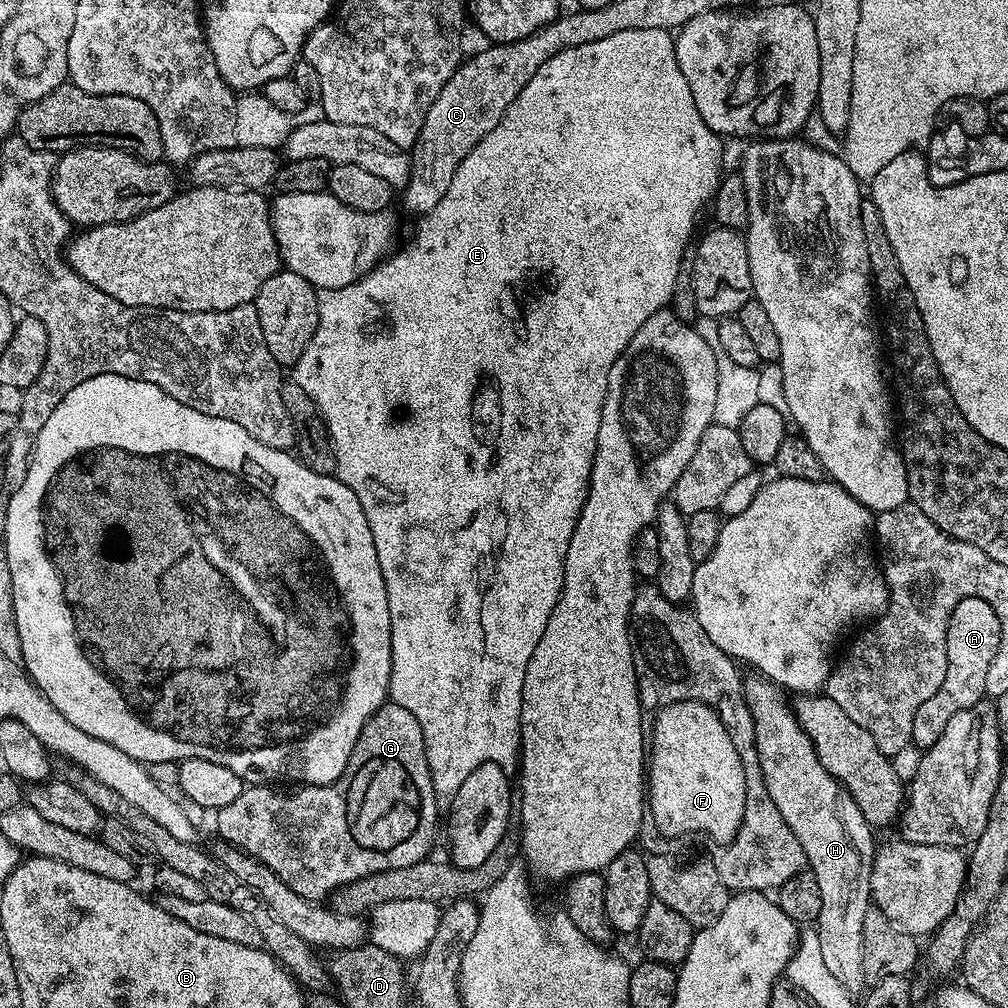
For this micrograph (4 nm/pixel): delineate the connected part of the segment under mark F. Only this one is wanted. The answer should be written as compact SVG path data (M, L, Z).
M683 700L659 709L655 713L656 725L650 728L650 759L646 764L646 808L650 813L650 820L656 823L656 828L664 836L688 836L691 832L701 832L709 836L717 846L723 846L736 837L736 832L744 820L744 807L746 806L746 778L744 777L744 763L738 758L738 750L734 750L734 742L730 742L730 734L720 720L714 708L707 704L700 704L697 700Z

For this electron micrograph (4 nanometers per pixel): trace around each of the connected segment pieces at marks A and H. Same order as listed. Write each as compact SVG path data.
M962 598L948 619L946 630L946 670L942 678L942 686L938 691L926 698L922 706L918 706L918 714L914 714L914 730L912 744L923 750L934 746L938 738L942 738L942 730L946 730L950 718L958 714L958 710L966 710L970 706L981 703L985 699L988 687L986 674L990 674L990 666L994 662L994 654L998 654L1000 645L1000 619L982 598Z
M759 675L743 681L746 706L754 718L754 736L756 749L760 759L760 769L766 782L766 790L778 806L778 814L786 818L786 826L802 842L802 850L808 859L808 868L814 874L818 894L822 894L822 910L815 922L818 942L822 942L822 959L826 966L842 986L853 994L865 991L866 981L862 970L862 922L866 918L866 910L872 904L872 891L870 890L870 874L872 873L872 860L876 856L877 841L872 841L874 829L866 822L862 810L858 810L858 802L850 798L850 794L837 780L822 766L806 730L796 720L792 711L789 697L785 689L779 684Z

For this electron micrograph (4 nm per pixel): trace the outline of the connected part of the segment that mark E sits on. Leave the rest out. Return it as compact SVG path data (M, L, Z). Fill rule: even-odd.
M623 32L610 34L610 38L598 38L598 42L590 42L587 48L571 48L562 50L562 54L554 54L530 82L526 82L526 90L519 96L515 104L508 107L508 115L500 121L500 127L495 128L490 136L484 137L483 144L474 146L466 158L454 170L454 182L450 182L446 194L442 194L442 202L434 206L434 210L423 213L419 217L420 225L416 233L408 240L405 248L397 247L392 255L380 261L361 280L355 280L350 286L342 286L334 290L323 290L318 295L318 330L314 330L314 338L302 350L302 358L291 369L291 379L314 402L320 411L324 425L328 427L328 436L332 439L332 449L336 459L335 477L354 494L358 494L358 502L362 502L362 514L366 527L372 535L374 550L378 550L378 566L382 566L382 578L386 582L386 598L390 602L390 622L392 623L392 673L388 694L391 703L406 706L414 718L418 718L418 726L422 726L422 738L426 742L426 762L430 766L430 774L434 782L434 794L437 801L448 802L458 794L458 786L466 782L467 776L473 770L478 770L482 762L500 764L506 770L517 767L522 755L520 751L520 715L522 714L522 682L526 678L526 666L530 666L530 654L534 654L534 646L538 646L538 638L542 638L542 630L546 630L546 622L554 610L564 585L564 559L570 546L570 538L574 534L574 526L578 522L578 514L586 502L588 479L592 473L594 450L598 442L598 426L602 402L606 398L606 382L610 374L610 366L626 350L630 338L638 334L642 322L661 310L669 307L678 274L682 270L680 264L684 260L684 251L689 251L692 236L692 216L700 212L700 207L707 205L716 195L716 188L722 179L720 159L724 156L721 137L710 134L706 122L702 122L702 114L698 114L698 106L694 106L694 94L690 94L690 86L686 86L686 78L682 78L682 70L678 70L678 58L675 47L670 46L670 36L667 32Z

